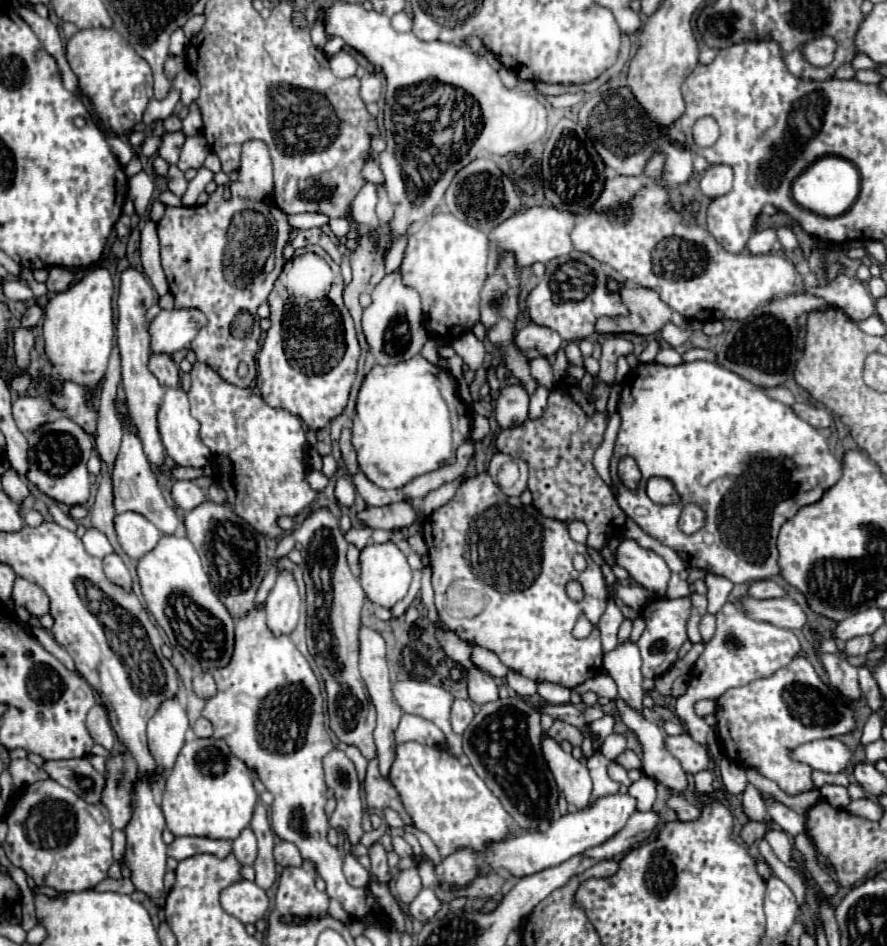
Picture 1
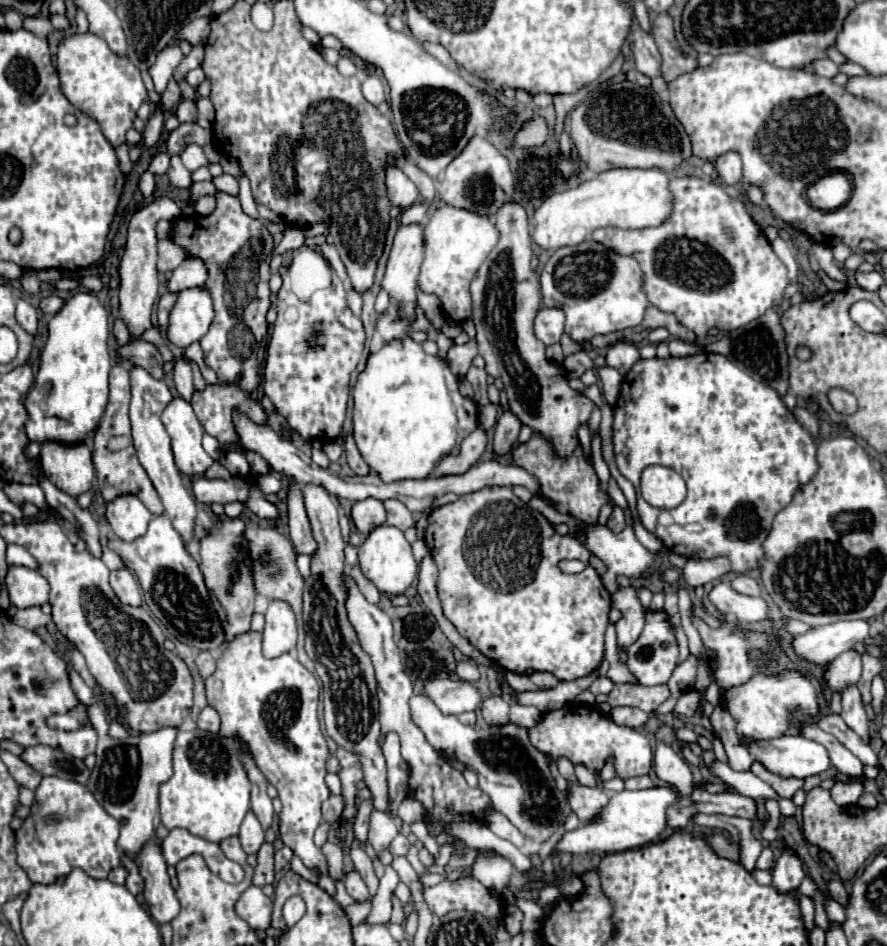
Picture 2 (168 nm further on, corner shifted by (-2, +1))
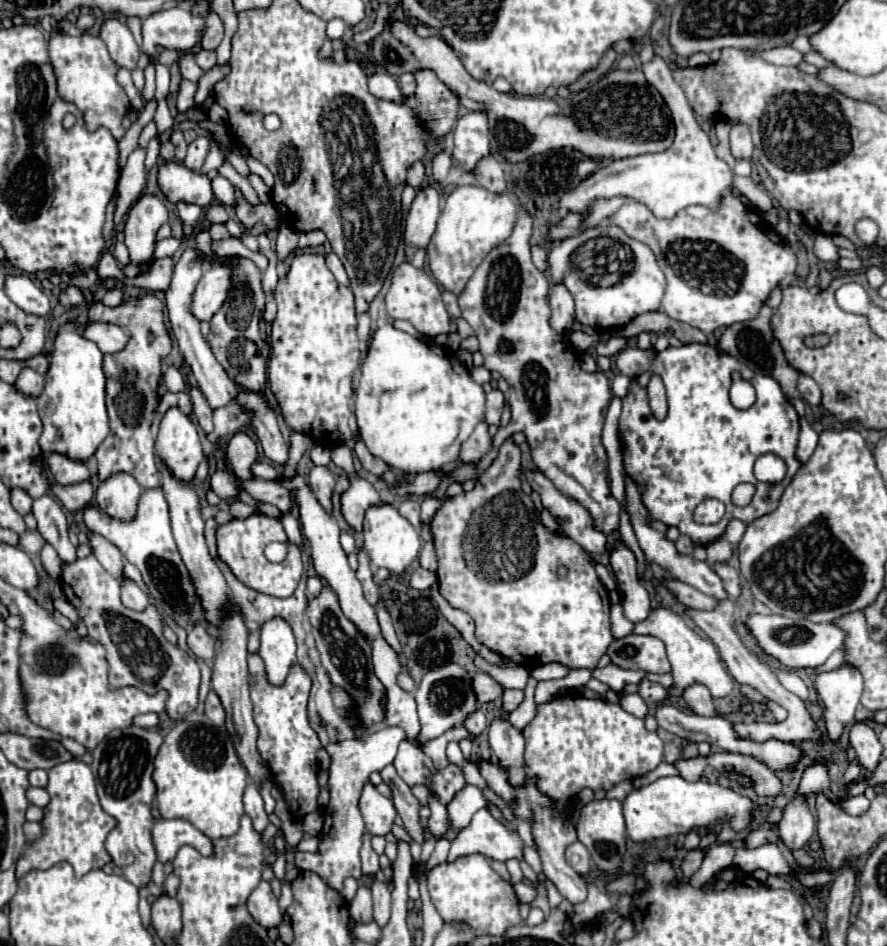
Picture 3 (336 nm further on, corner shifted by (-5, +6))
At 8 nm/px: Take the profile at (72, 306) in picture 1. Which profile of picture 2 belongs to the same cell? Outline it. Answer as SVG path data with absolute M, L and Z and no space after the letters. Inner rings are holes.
M80 291L80 293L76 293L72 299L66 301L66 305L62 307L62 311L58 311L58 313L52 317L52 321L48 323L48 341L46 341L46 345L44 345L44 349L42 349L42 355L40 355L40 369L38 369L34 387L30 389L30 393L28 393L26 401L24 401L24 403L26 403L26 409L28 409L28 415L30 415L30 419L28 419L28 423L26 423L26 433L28 433L28 437L30 437L32 441L44 443L44 439L56 439L56 441L60 441L60 443L84 443L84 441L96 431L96 427L98 427L98 423L100 423L100 417L102 417L102 413L104 413L104 407L106 407L106 403L108 403L108 371L110 371L112 363L110 363L110 353L108 353L108 343L106 343L106 341L108 341L108 315L106 315L106 309L100 305L98 297L96 297L94 293L90 293L90 291Z

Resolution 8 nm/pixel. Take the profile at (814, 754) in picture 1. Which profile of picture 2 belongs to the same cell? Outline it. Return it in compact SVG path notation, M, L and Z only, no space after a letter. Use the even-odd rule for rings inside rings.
M782 735L780 739L764 739L764 743L748 743L748 739L746 739L744 745L750 751L750 755L754 757L754 761L758 761L770 773L780 775L780 777L804 779L808 775L822 773L822 771L826 771L830 767L828 751L820 743L810 741L810 739L804 739L800 735Z

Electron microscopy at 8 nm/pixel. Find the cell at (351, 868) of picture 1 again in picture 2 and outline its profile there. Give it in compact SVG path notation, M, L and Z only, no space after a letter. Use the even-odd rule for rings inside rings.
M356 871L348 873L348 877L346 877L346 891L350 893L350 897L354 901L368 901L370 899L368 887L366 887L366 883L362 881L362 877Z

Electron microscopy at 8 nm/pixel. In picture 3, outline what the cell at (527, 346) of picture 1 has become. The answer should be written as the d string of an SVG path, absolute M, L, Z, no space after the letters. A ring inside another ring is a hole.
M563 284L551 286L549 306L551 306L551 320L549 320L551 328L559 334L569 332L573 326L573 298Z

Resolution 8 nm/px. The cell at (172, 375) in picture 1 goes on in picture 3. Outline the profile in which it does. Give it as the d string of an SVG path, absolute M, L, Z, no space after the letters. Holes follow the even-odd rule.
M93 322L85 328L85 334L89 340L93 340L99 350L103 354L117 354L121 352L127 342L129 342L129 336L115 324L99 324L99 322Z

